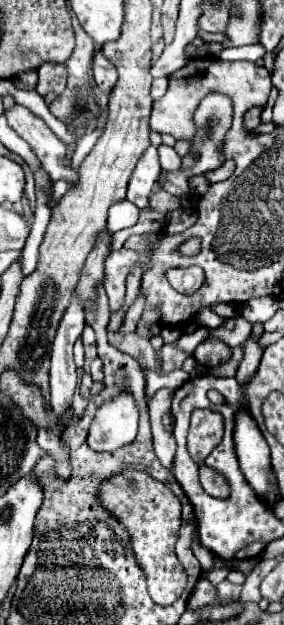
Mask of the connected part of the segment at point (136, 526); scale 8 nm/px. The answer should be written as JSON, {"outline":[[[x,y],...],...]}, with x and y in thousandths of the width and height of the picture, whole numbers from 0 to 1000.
{"outline":[[[444,750],[430,760],[373,766],[345,792],[352,805],[430,834],[465,862],[465,875],[486,901],[500,904],[521,926],[521,949],[556,968],[613,965],[655,939],[655,917],[613,885],[613,869],[634,846],[634,802],[563,770],[535,766],[507,754]]]}

